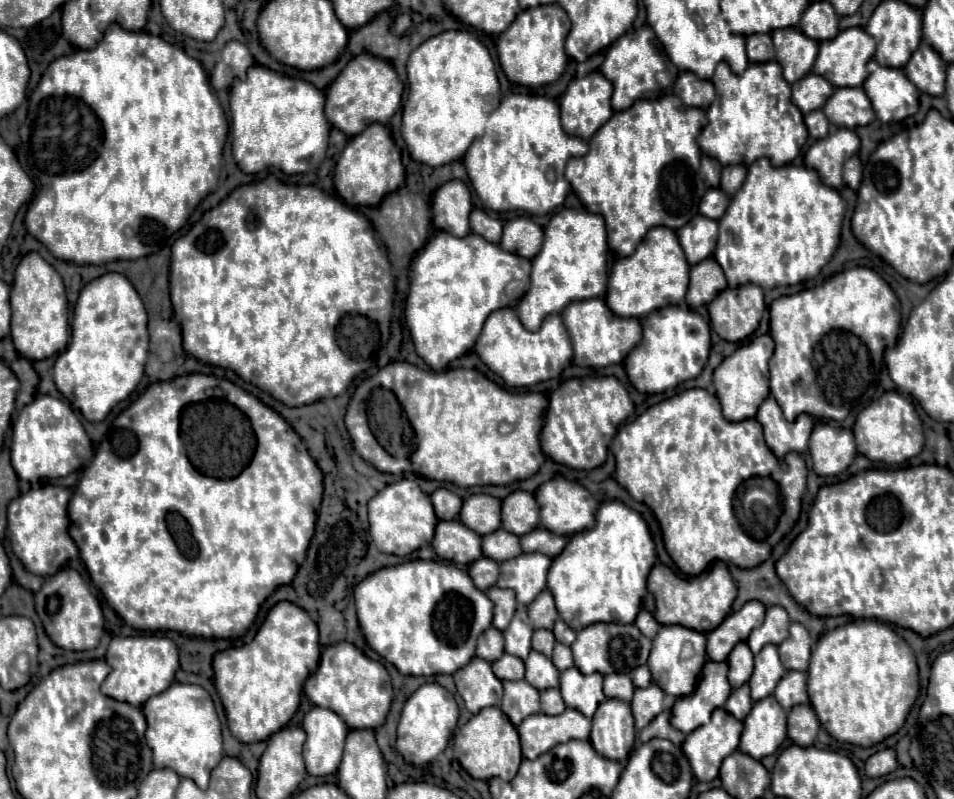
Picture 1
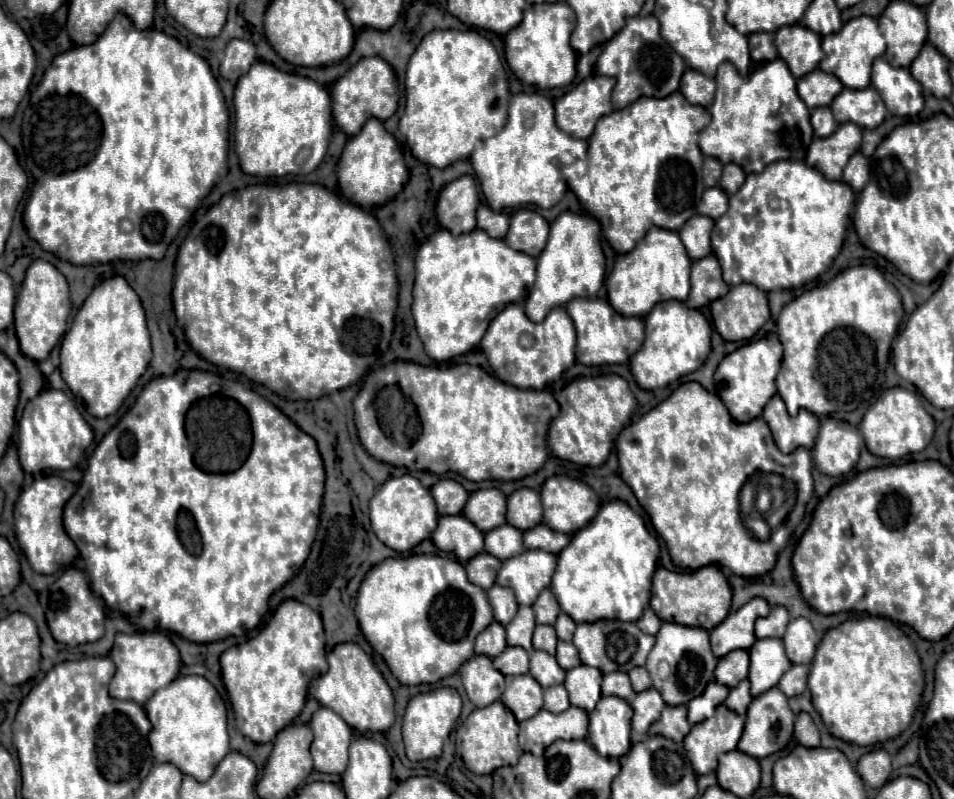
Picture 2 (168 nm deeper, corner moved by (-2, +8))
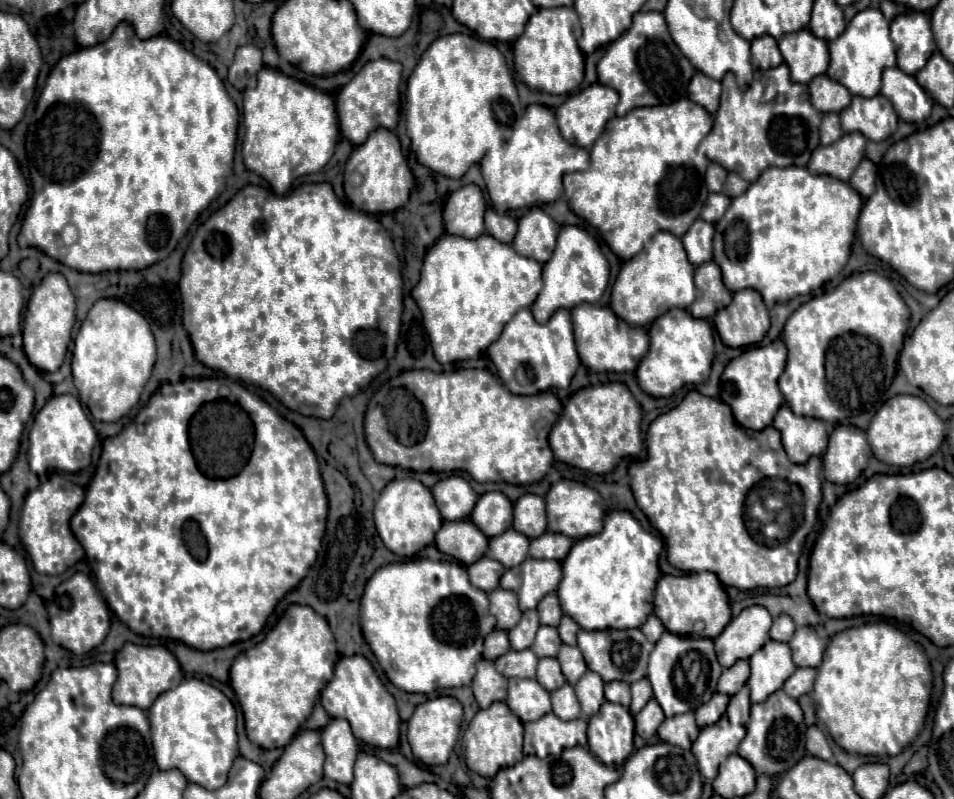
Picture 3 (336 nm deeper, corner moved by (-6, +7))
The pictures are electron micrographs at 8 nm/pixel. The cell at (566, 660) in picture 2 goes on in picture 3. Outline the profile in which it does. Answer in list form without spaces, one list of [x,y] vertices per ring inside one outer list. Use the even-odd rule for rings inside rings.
[[[562,645],[560,653],[558,653],[558,661],[562,667],[562,673],[566,677],[566,681],[570,685],[576,685],[576,681],[586,673],[584,669],[584,655],[578,647],[570,647],[570,645]]]

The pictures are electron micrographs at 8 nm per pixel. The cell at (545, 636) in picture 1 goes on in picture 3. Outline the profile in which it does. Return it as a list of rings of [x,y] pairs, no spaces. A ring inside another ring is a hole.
[[[542,625],[536,633],[536,641],[532,643],[532,651],[538,655],[538,657],[556,657],[558,649],[560,649],[562,641],[558,637],[558,629],[556,627],[546,627]]]

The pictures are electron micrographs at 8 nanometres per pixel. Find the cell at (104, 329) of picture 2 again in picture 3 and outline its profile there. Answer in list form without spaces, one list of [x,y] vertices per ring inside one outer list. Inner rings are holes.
[[[100,299],[82,323],[72,351],[72,375],[80,401],[98,421],[114,423],[124,417],[140,399],[152,375],[156,343],[146,319],[116,299]]]

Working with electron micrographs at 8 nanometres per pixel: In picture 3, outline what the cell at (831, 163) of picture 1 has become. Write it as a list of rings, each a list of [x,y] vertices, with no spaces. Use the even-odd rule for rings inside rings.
[[[848,133],[832,145],[816,147],[812,151],[808,171],[848,181],[856,165],[864,159],[864,147],[866,137],[862,133]]]

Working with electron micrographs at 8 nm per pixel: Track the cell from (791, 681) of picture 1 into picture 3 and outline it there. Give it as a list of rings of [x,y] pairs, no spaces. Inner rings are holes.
[[[796,669],[794,675],[784,683],[784,691],[792,697],[792,699],[798,699],[806,693],[812,691],[812,685],[814,685],[814,677],[816,677],[816,669]]]

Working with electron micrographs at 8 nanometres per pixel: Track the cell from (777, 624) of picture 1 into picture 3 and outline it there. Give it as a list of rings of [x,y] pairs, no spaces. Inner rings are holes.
[[[780,615],[778,619],[774,619],[772,623],[772,629],[770,629],[770,639],[774,641],[790,641],[792,633],[796,631],[796,625],[794,621],[788,617],[788,615]]]

